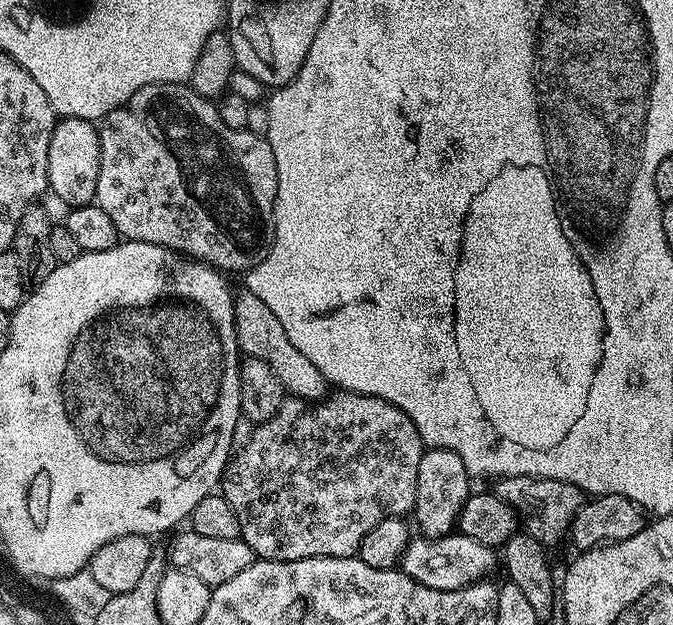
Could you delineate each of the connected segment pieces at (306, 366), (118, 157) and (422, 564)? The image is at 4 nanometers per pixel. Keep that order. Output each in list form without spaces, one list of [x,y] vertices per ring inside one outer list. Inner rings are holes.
[[[247,290],[237,291],[234,296],[236,302],[236,342],[239,351],[245,357],[261,360],[278,374],[278,382],[282,382],[285,393],[289,397],[305,402],[319,402],[329,395],[330,385],[325,380],[322,370],[314,366],[314,362],[309,362],[303,354],[298,354],[286,338],[286,330],[282,330],[282,322],[274,318],[270,311],[270,306],[258,298],[258,294]]]
[[[147,84],[142,90],[135,92],[122,106],[104,117],[98,128],[100,134],[100,165],[98,166],[98,186],[94,203],[106,210],[108,217],[114,221],[114,226],[124,240],[137,240],[161,244],[171,252],[178,252],[201,264],[208,264],[225,274],[240,272],[246,274],[254,266],[266,258],[272,245],[272,211],[274,198],[278,190],[278,170],[274,166],[274,150],[270,150],[267,139],[263,135],[242,130],[230,130],[226,122],[222,122],[219,107],[209,97],[199,96],[191,87],[184,84]]]
[[[459,534],[413,538],[406,546],[398,568],[422,586],[430,586],[434,590],[458,590],[491,577],[493,575],[491,572],[498,568],[498,556],[482,542]]]

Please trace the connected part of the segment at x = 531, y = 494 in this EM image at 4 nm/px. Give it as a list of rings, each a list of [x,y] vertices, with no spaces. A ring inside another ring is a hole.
[[[502,476],[495,481],[494,491],[516,514],[523,531],[545,546],[556,544],[569,535],[572,520],[584,505],[586,496],[578,486],[541,476]]]

